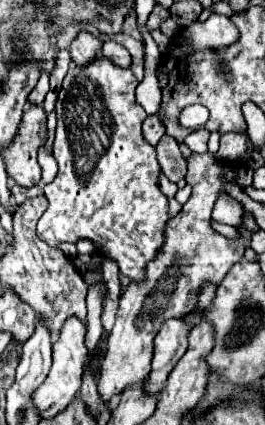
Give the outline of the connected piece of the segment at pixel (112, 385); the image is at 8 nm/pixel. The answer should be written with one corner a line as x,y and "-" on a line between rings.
193,153
189,159
187,183
193,187
191,199
183,205
183,209
171,219
169,229
165,229
165,247
161,255
145,269
145,283
141,287
129,285
129,289
121,295
119,311
113,329
107,337
107,351
101,361
99,373
99,397
103,403
109,403
113,395
123,393
133,383
143,383
151,371
153,357
153,339
163,321
171,317
185,317
197,305
197,295
201,287
209,281
219,285
227,271
237,259
243,257
245,247
249,245
249,227
239,231
241,239
227,239
219,235
211,227
211,211
217,201
217,195
223,193
221,181
223,167
211,153

